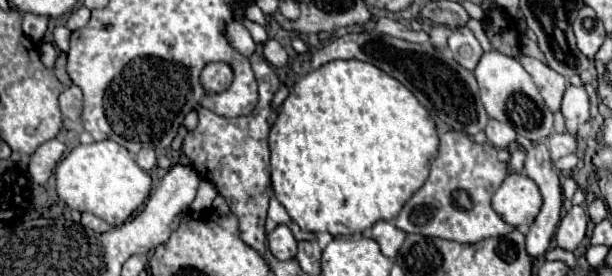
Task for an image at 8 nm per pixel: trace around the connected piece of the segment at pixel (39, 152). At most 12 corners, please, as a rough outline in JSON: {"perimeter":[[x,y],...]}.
{"perimeter":[[50,139],[30,157],[30,177],[46,185],[64,143]]}

